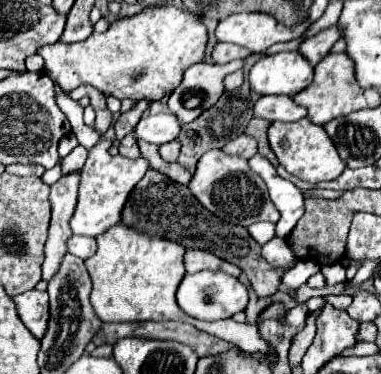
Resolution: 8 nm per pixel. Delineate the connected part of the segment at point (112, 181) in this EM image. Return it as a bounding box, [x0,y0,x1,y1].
[72,136,148,236]

